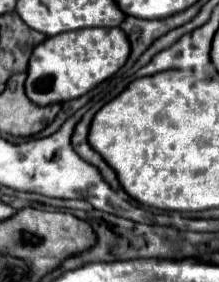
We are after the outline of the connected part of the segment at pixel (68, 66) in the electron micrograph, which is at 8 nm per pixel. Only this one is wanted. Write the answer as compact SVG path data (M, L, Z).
M83 28L57 34L33 50L25 92L39 106L79 98L111 78L127 62L129 52L131 46L127 34L121 28Z

